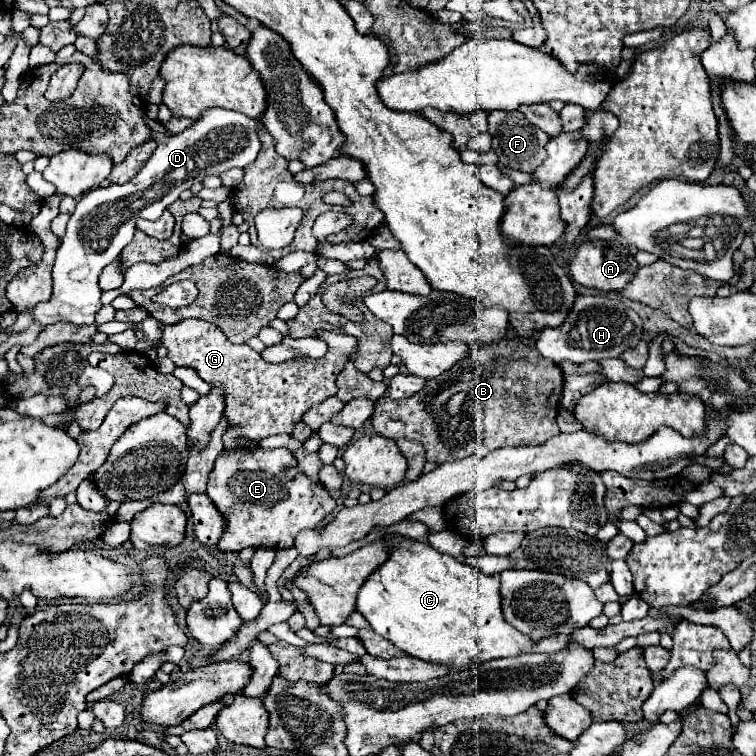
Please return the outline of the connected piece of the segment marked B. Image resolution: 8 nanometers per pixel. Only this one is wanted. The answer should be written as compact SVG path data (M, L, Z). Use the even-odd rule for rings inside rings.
M503 338L495 344L473 346L467 360L453 366L453 370L441 374L437 380L429 380L421 392L407 400L391 400L389 396L379 398L371 420L377 434L391 440L417 440L425 446L429 462L445 464L467 456L485 456L505 446L543 444L551 436L559 434L555 418L561 392L563 372L557 364L543 360L543 356L539 356L539 350L531 344L525 344L523 340Z

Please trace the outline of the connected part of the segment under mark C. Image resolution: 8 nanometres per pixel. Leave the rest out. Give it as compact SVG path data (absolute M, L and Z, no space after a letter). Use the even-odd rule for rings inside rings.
M401 536L387 538L393 540L395 550L391 552L389 560L379 570L375 570L359 590L357 610L367 618L371 628L379 636L389 640L395 648L399 648L407 656L415 656L425 662L445 664L451 668L451 674L457 674L495 658L515 658L527 654L535 646L529 636L521 634L503 618L499 576L487 576L467 566L465 562L455 560L449 554L437 552L429 544Z

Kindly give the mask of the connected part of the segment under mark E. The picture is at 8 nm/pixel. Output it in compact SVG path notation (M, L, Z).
M285 448L221 452L207 484L207 496L227 520L227 530L219 542L221 550L239 552L247 546L275 550L291 548L295 536L303 528L317 528L335 510L337 500L331 498L321 482L311 482L301 472L289 480L283 472L289 466L295 468L297 460Z

